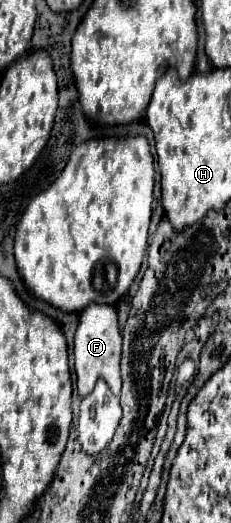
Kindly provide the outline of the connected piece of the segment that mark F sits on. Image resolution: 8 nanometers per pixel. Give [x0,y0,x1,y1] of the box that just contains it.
[74,305,122,397]

